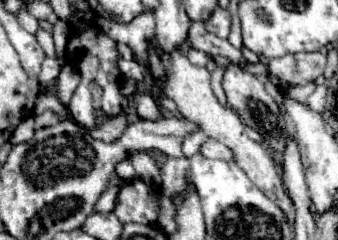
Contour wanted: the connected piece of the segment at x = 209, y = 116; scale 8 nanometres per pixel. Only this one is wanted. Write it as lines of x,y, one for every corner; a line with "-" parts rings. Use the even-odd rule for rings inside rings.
150,44
150,72
154,78
160,78
164,76
166,82
164,82
164,92
168,92
168,96
176,102
178,106
178,112
200,124
204,134
208,134
210,138
226,144
232,152
234,152
234,160
236,164
246,172
246,176
270,198
274,200
282,210
284,214
288,216
288,220
292,222
294,220
294,212
292,212
292,200
288,200
288,194
286,194
286,188
284,188
284,182
276,170
276,164
274,164
274,158
270,156
270,152
250,140
246,136
246,130
244,130
244,122
240,120
240,116
236,116
236,112
232,112
230,108
224,108
218,98
214,96
212,88
210,88
210,72
206,68
198,68
194,64
190,64
190,60
186,58
184,50
176,50
168,56
158,56
156,52
156,44

